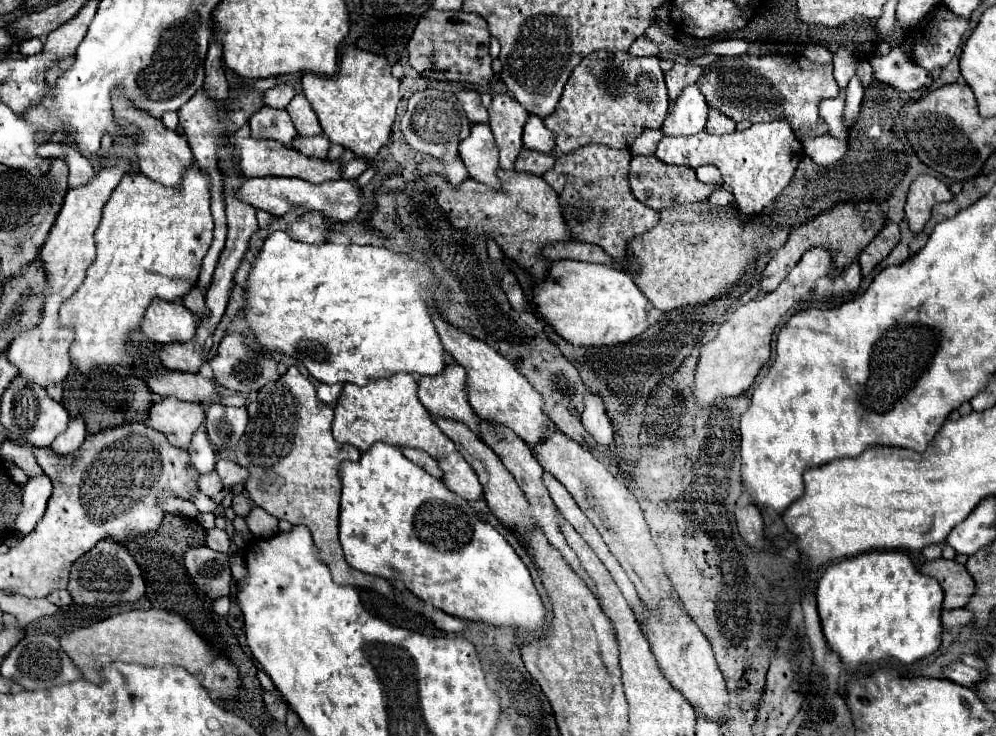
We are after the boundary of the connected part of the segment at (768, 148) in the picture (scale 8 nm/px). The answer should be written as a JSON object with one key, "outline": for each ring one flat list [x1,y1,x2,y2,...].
{"outline":[[786,121,756,123,744,131,734,131,728,135,710,135,706,131,690,137,662,137,656,153,660,161,670,165,702,167,714,165,720,169,724,185,728,185,738,201,738,209,746,215,758,215,766,205,770,205,782,189,794,177,794,171,804,155,802,143,790,129]]}

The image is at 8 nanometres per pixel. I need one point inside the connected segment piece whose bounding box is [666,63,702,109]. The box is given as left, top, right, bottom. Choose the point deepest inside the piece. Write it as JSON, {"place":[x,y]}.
{"place":[681,76]}

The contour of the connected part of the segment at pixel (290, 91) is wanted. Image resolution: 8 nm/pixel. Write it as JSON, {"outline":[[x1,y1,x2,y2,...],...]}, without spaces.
{"outline":[[276,85,264,93,264,103,274,109,284,109,292,101,294,95,296,91,292,85]]}

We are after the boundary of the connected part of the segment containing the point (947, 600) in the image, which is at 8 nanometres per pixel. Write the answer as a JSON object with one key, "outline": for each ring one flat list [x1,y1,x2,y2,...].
{"outline":[[934,559,926,561,922,567,924,575,934,577,942,589,944,589,944,609,958,609,968,603,968,599,974,595,976,585,972,575,966,571,964,565,948,559]]}

